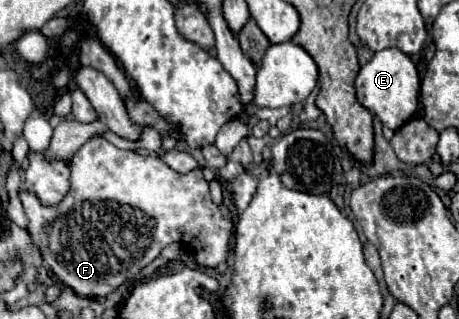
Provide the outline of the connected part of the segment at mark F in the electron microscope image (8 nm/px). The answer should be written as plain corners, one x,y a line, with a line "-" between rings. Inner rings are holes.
92,137
88,143
84,143
80,147
80,151
72,157
70,161
70,173
72,173
72,185
70,185
70,191
68,195
64,197
64,201
56,207
44,207
36,195
28,193
28,191
20,191
20,201
24,205
24,211
26,211
26,217
28,217
28,233
30,237
34,239
34,243
38,245
40,253
42,253
42,259
48,263
48,267
54,271
54,275
68,287
72,287
78,295
84,295
84,297
106,297
110,295
116,287
120,287
126,279
138,275
148,263
152,263
160,251
172,243
172,241
182,241
182,243
188,243
188,247
196,247
196,261
198,265
204,265
204,267
218,267
220,263
224,263
230,255
230,235
232,235
232,221
230,221
230,213
226,209
226,205
218,207
212,203
212,197
210,197
210,191
208,191
208,183
204,181
202,177
202,171
196,167
192,169
190,173
186,175
180,175
176,171
172,171
158,155
140,155
136,151
122,151
118,147
114,147
112,143
108,143
106,139
102,137

